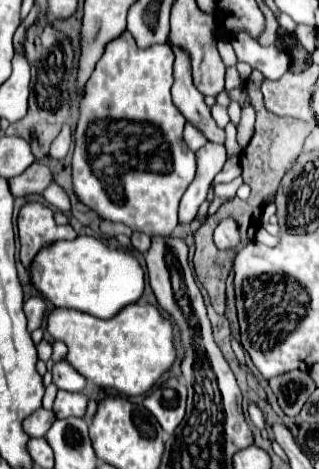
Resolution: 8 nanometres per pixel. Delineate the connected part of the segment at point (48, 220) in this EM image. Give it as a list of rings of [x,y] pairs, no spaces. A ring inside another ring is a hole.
[[[28,202],[18,214],[18,238],[20,238],[20,260],[28,268],[34,254],[56,240],[74,240],[76,232],[72,226],[58,226],[48,206],[40,202]]]

